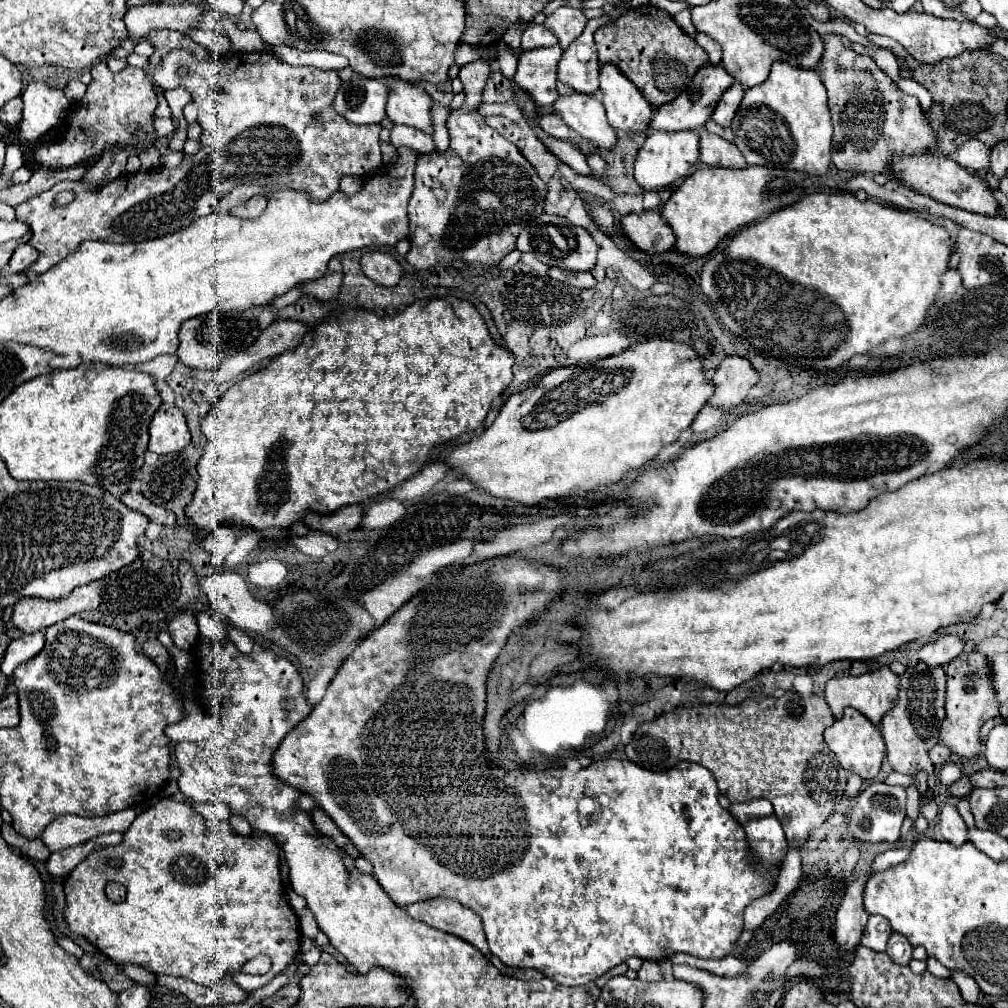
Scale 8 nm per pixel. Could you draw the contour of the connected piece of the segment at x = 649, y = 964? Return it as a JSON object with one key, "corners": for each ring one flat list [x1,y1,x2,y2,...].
{"corners":[[645,960,641,970,637,972,637,978,641,978,641,980,661,980,659,964,655,960]]}

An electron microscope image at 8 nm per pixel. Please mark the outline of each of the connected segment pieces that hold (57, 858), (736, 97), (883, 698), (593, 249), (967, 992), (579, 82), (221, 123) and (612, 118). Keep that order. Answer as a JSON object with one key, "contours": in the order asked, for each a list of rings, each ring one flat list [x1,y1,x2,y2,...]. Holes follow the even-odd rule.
{"contours":[[[107,834,107,836,99,836,99,838,93,838,89,840,87,844,81,844,81,846,75,846,75,848,65,848,63,852,51,852,49,860,47,860,47,872,51,878,59,880,61,884,65,882,65,878,69,876,69,872,83,860,87,858,97,846,115,846,115,844,121,844,123,840,123,834]],[[735,82,731,88,727,88,727,92,723,92,719,104,715,106,715,112,711,114,711,120,725,128,731,126,731,120,735,116,735,110,737,110,741,98,743,98,743,86,739,82]],[[881,666,873,672,865,672,859,676,843,676,843,678,829,680,825,688,825,700,835,718,841,718,843,708,851,706,851,708,857,708,861,714,865,714,873,724,879,724,883,714,891,710,891,704,895,704,897,692,899,692,899,676,893,674,889,666]],[[541,214,533,220,533,224,529,226,529,230,523,230,517,238,517,250,519,252,533,252,541,258,541,262,545,262,547,266,557,266,563,270,571,270,571,272,587,272,597,264,597,250,599,246,595,244,593,236,575,224,565,222,567,218,559,218,559,216,549,216,549,214]],[[951,970,951,980,959,986,961,996,965,1002,977,1002,979,998,979,986,973,978,967,976,967,972,959,972,959,970]],[[615,7,610,13,604,14,599,20,589,20,583,34,563,52,559,60,559,80,567,84,569,88,599,96,599,60,597,60,597,48,593,42,593,32,616,20,626,11,623,7]],[[179,48,179,50,175,50,175,52,169,52,169,54,165,56,163,62,159,62,157,66,153,66,153,68,151,68,151,76,153,76,155,84,161,86,163,90,177,88,179,84,183,84,183,88,187,88,187,90,191,92,193,102,199,106,199,124,201,124,201,128,203,128,203,132,201,132,201,150,199,150,197,154,193,154,193,156,185,156,183,162,181,162,177,168,173,168,173,170,167,170,167,168,161,168,161,170,159,170,159,168,155,168,155,170,149,170,149,172,127,174,127,176,121,176,121,178,109,182,109,184,103,186,103,188,89,188,89,186,83,184,83,182,69,182,69,180,65,180,65,182,55,184,51,190,41,192,41,194,33,196,31,200,19,204,19,206,15,208,15,210,17,210,17,218,21,218,21,220,25,220,25,222,29,224,29,228,31,228,31,232,33,232,29,244,31,244,35,250,39,250,37,264,33,264,31,270,27,270,27,272,35,272,35,274,47,272,47,270,53,268,57,262,61,262,67,254,75,252,77,246,79,246,83,240,109,240,109,242,117,242,117,244,121,244,121,242,141,242,141,240,159,238,159,236,165,236,165,234,175,232,175,230,179,230,179,228,185,228,187,224,191,224,191,222,197,220,199,216,213,214,215,208,217,208,219,198,223,198,223,194,227,194,229,190,233,190,233,188,239,186,239,184,257,184,257,186,275,186,275,184,279,184,279,186,285,186,285,188,305,190,305,192,309,192,311,200,327,200,327,198,339,188,339,178,341,178,343,174,365,176,365,174,369,174,369,172,373,172,373,170,377,170,377,168,381,166,381,150,379,150,379,132,381,132,381,126,379,126,379,124,355,126,355,124,343,120,341,116,337,116,337,114,333,112,331,102,333,102,333,98,335,98,335,92,337,92,339,86,341,86,341,80,339,80,339,76,337,76,335,72,331,72,331,70,317,70,317,68,313,68,313,66,291,66,291,64,287,64,287,62,283,62,283,60,279,60,279,58,271,56,271,54,267,54,267,52,241,52,228,57,218,58,216,62,203,62,203,60,199,60,197,56,191,56,191,52,183,52,183,48],[179,66,189,66,191,76,185,78,185,80,181,80,181,78,177,76,177,68,179,68],[65,190,73,190,73,192,75,192,73,202,69,202,67,206,55,206,55,196,57,196,59,192,65,192]],[[613,64,601,66,601,92,607,120,617,132,647,130,653,110,645,96]]]}

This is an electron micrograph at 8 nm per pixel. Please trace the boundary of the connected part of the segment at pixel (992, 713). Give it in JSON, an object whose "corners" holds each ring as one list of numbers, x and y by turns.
{"corners":[[967,650,959,658,951,660,947,666,947,700,945,700,945,720,941,724,939,740,951,748,951,752,971,760,981,754,979,728,999,716,999,702,995,702,995,688,991,684,991,662,985,654]]}

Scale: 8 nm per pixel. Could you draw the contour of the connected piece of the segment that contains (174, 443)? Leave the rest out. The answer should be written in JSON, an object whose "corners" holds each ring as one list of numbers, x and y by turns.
{"corners":[[163,402,149,424,149,450,155,454,171,454,183,450,189,442,191,434,183,410]]}

